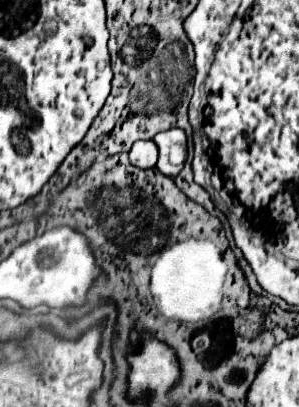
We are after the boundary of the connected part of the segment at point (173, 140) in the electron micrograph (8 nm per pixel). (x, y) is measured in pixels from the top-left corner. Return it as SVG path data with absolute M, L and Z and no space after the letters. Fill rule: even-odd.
M171 128L159 132L153 142L159 146L159 160L157 170L167 176L177 176L183 170L187 160L187 134L181 128Z

